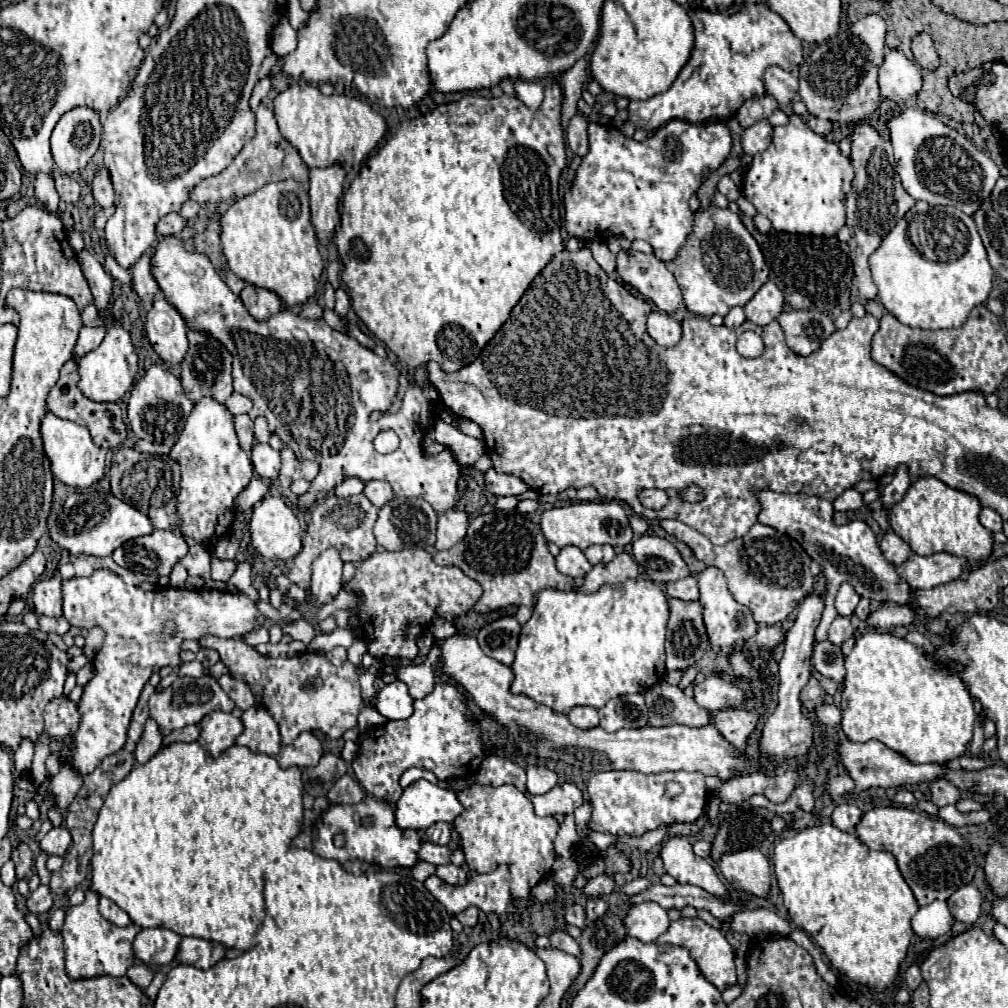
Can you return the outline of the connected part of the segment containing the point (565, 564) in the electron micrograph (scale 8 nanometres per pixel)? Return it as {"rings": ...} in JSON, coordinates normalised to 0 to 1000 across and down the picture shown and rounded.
{"rings":[[[569,541],[556,545],[556,549],[552,553],[552,563],[556,568],[565,570],[565,572],[579,572],[587,564],[587,561],[579,553],[579,549]]]}

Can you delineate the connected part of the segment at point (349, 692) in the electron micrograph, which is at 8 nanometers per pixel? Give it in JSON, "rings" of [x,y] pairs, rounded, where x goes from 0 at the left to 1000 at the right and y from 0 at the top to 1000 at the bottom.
{"rings":[[[200,630],[196,638],[202,644],[214,644],[228,668],[248,678],[254,697],[260,697],[278,721],[280,739],[290,737],[300,725],[319,725],[329,733],[337,733],[341,725],[353,721],[357,703],[363,699],[357,688],[355,666],[343,656],[331,662],[317,648],[298,648],[294,652],[260,652],[252,642],[232,636],[214,634],[214,630]]]}

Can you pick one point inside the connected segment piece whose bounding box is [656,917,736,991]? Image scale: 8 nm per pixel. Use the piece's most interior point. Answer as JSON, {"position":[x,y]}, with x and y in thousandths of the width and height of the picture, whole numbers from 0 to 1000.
{"position":[709,949]}

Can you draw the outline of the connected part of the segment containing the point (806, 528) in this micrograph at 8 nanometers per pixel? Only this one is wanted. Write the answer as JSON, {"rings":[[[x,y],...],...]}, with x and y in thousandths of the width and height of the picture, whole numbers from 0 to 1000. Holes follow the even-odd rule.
{"rings":[[[752,485],[750,495],[754,497],[752,517],[790,535],[796,545],[804,551],[804,555],[815,561],[819,572],[817,586],[817,606],[813,620],[810,624],[810,636],[819,634],[819,626],[827,616],[827,594],[829,586],[835,578],[843,578],[853,592],[863,594],[865,598],[901,598],[905,594],[905,582],[901,578],[893,578],[893,570],[889,570],[889,561],[881,559],[873,547],[873,541],[867,533],[867,527],[853,515],[843,517],[839,521],[829,521],[825,517],[827,503],[819,497],[815,507],[815,495],[804,493],[798,489],[768,489],[764,485]],[[819,509],[819,511],[817,511]]]}

